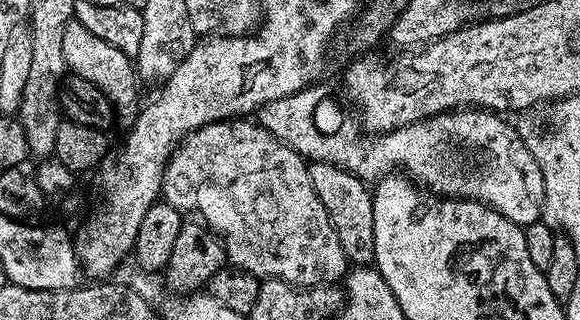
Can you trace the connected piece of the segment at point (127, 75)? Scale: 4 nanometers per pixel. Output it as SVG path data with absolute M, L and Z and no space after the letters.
M72 21L63 30L63 57L73 75L91 81L91 85L95 85L108 97L120 122L122 119L125 125L132 124L139 110L139 102L137 103L139 76L134 60L130 56L119 53L115 45L107 45L107 41L95 37L95 33L91 33L91 29L85 28L82 23Z

